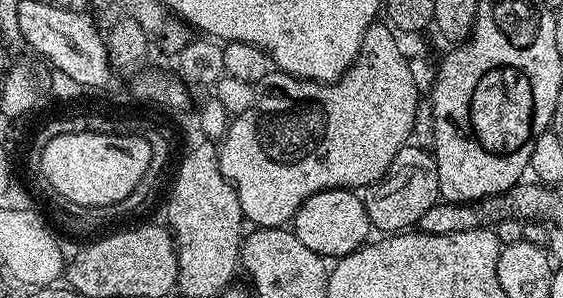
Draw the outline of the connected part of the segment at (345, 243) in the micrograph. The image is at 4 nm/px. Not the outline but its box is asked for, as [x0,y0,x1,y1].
[293,188,372,258]

